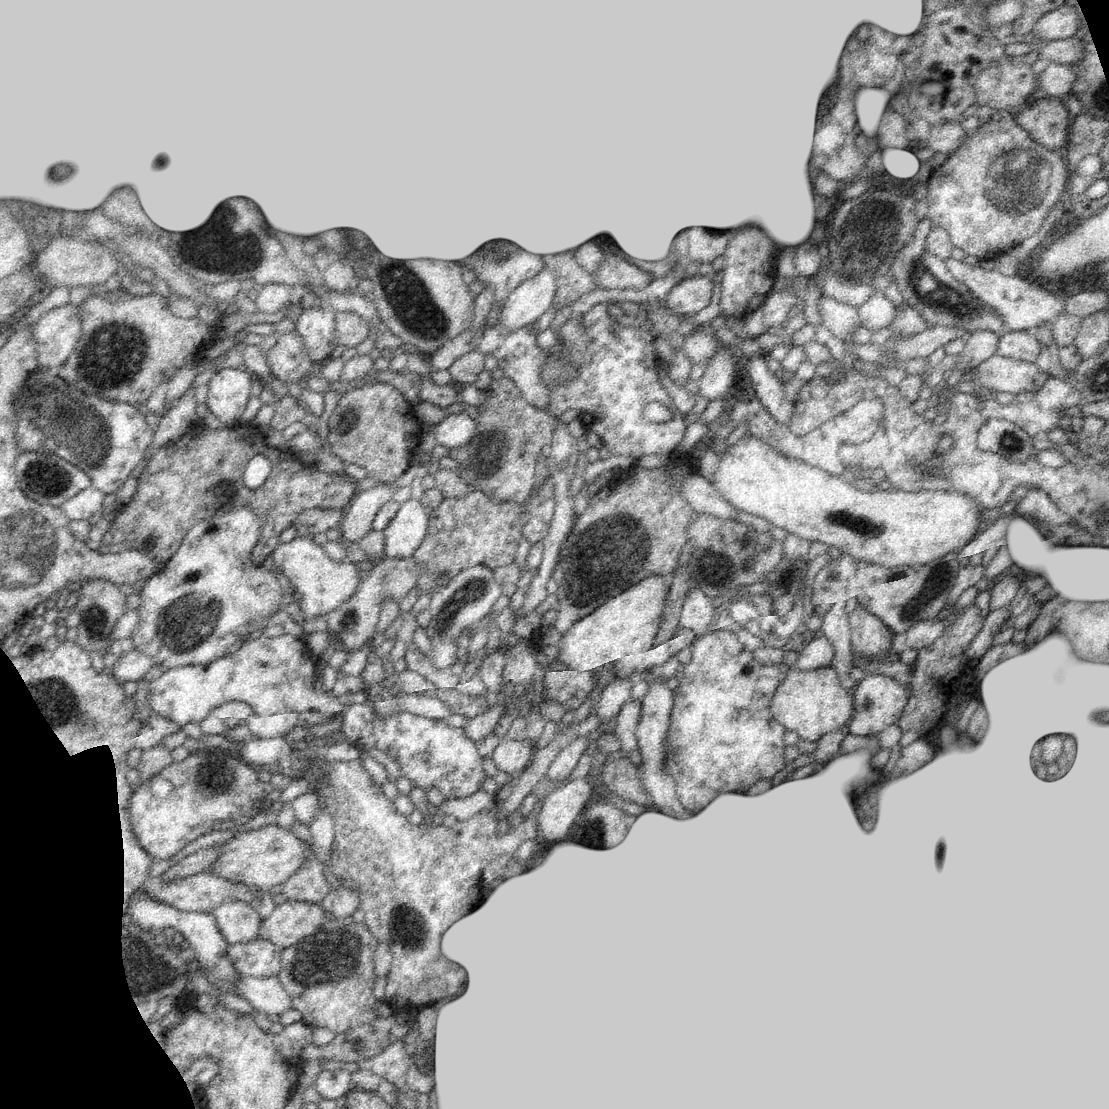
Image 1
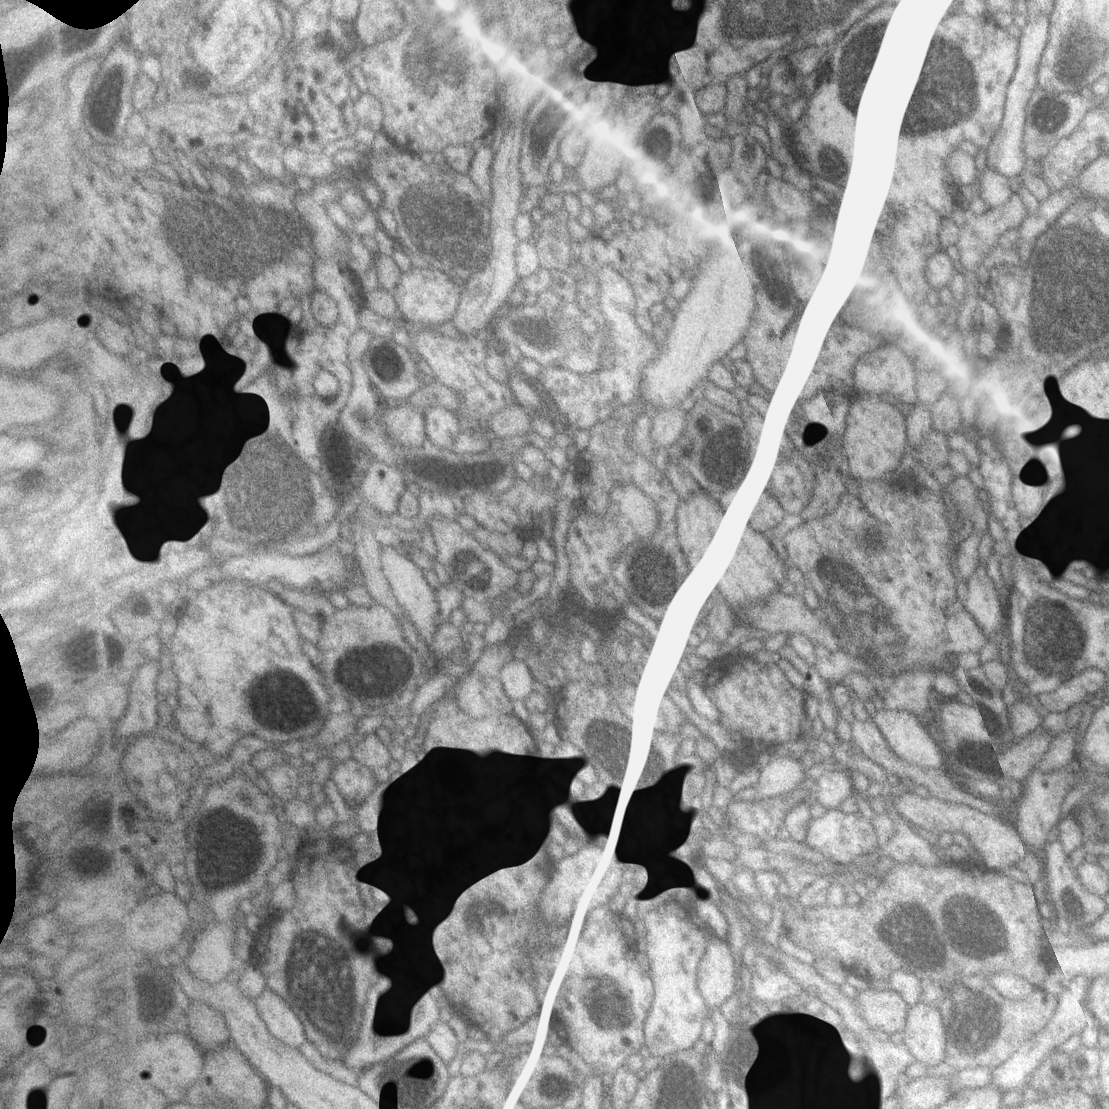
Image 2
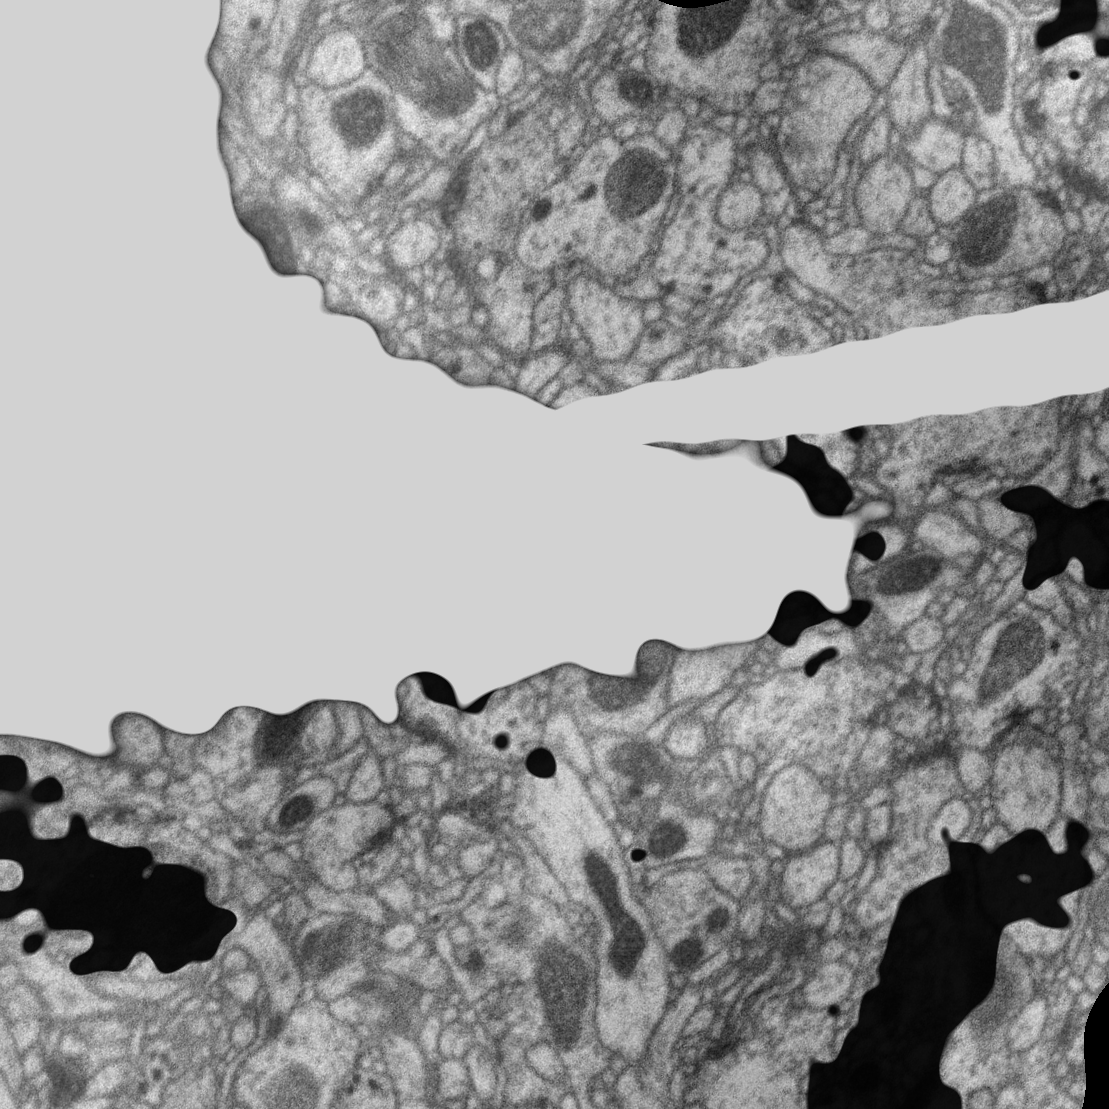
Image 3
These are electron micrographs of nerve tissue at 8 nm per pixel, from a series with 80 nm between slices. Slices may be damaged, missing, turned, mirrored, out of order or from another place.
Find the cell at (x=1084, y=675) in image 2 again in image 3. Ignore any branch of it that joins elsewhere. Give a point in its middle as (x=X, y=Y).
(x=1042, y=592)

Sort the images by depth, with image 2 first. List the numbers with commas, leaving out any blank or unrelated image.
2, 1, 3

